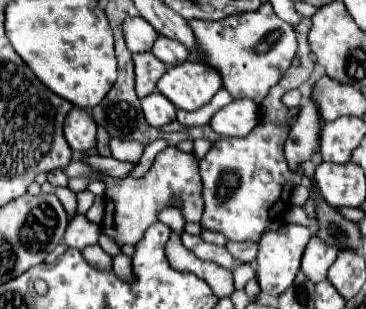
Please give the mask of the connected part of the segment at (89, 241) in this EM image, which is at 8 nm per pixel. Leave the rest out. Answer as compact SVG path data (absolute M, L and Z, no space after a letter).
M75 215L65 231L65 237L63 241L69 245L69 247L75 247L75 249L85 249L87 245L93 245L97 243L99 239L99 233L101 233L101 227L87 221L87 217L83 215Z

